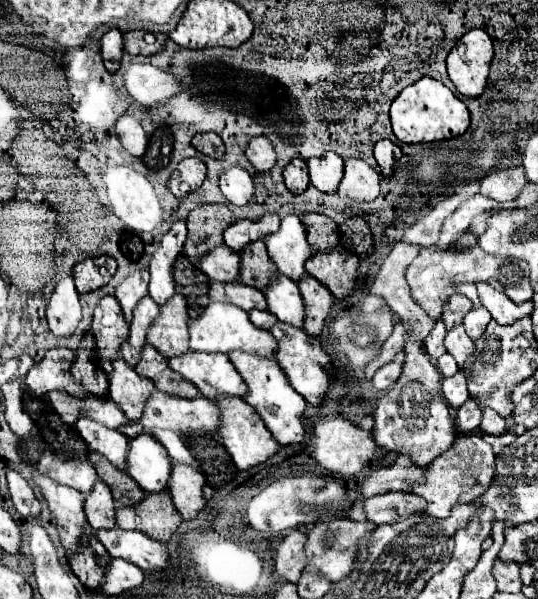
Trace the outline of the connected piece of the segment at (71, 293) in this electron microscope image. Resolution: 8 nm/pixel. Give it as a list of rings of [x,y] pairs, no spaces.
[[[65,276],[47,300],[49,330],[57,336],[71,336],[81,320],[79,292],[71,276]]]

